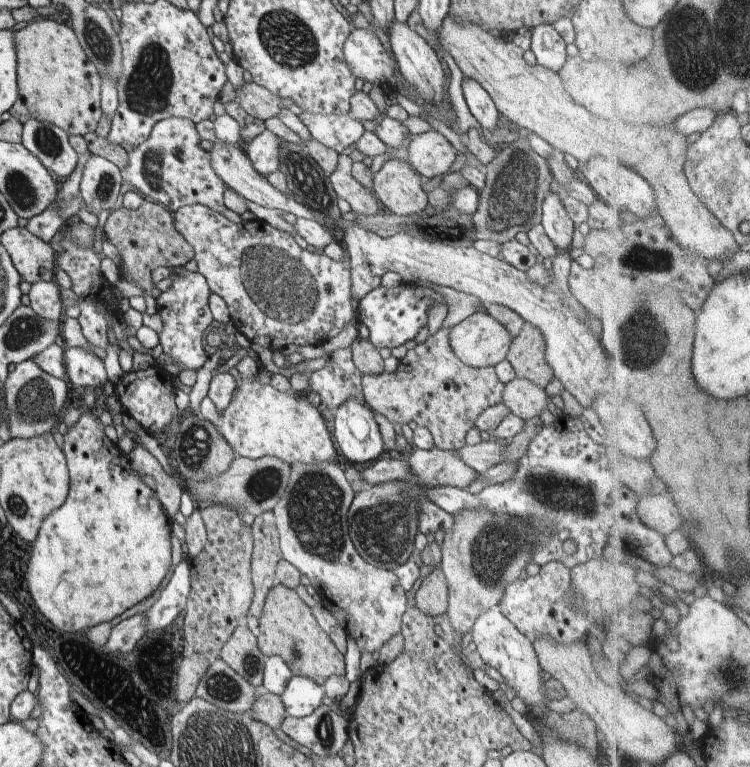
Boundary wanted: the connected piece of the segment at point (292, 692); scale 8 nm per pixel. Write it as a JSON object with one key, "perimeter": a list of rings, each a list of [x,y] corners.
{"perimeter":[[[292,675],[286,685],[286,692],[281,694],[288,717],[305,717],[312,714],[326,696],[324,686],[316,684],[308,676]]]}

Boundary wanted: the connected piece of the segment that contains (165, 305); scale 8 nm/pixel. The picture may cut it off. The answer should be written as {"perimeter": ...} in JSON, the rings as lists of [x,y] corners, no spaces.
{"perimeter":[[[187,269],[184,272],[174,272],[170,275],[172,286],[156,299],[158,314],[162,318],[162,332],[159,334],[159,343],[163,352],[174,358],[180,370],[198,370],[208,356],[204,351],[204,332],[214,322],[208,298],[211,290],[208,281],[200,273],[193,273]]]}

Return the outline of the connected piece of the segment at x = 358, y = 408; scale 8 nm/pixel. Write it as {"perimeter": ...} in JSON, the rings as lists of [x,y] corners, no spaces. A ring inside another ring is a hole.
{"perimeter":[[[350,398],[335,414],[334,440],[357,467],[365,467],[386,454],[374,413],[367,403]]]}

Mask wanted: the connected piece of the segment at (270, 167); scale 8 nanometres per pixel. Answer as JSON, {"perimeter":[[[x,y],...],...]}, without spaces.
{"perimeter":[[[265,129],[243,148],[251,160],[254,170],[258,170],[260,176],[267,177],[268,174],[272,174],[272,171],[279,168],[282,143],[282,138]]]}

